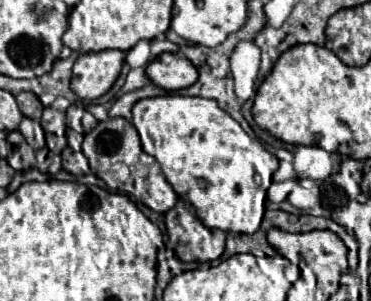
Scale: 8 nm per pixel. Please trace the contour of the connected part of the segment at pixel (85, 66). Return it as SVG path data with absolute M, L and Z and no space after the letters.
M99 51L79 55L73 65L71 87L81 99L97 99L105 95L121 73L127 51Z

